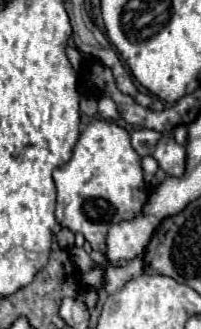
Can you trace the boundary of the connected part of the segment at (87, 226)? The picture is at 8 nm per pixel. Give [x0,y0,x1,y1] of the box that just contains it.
[53,120,151,250]

